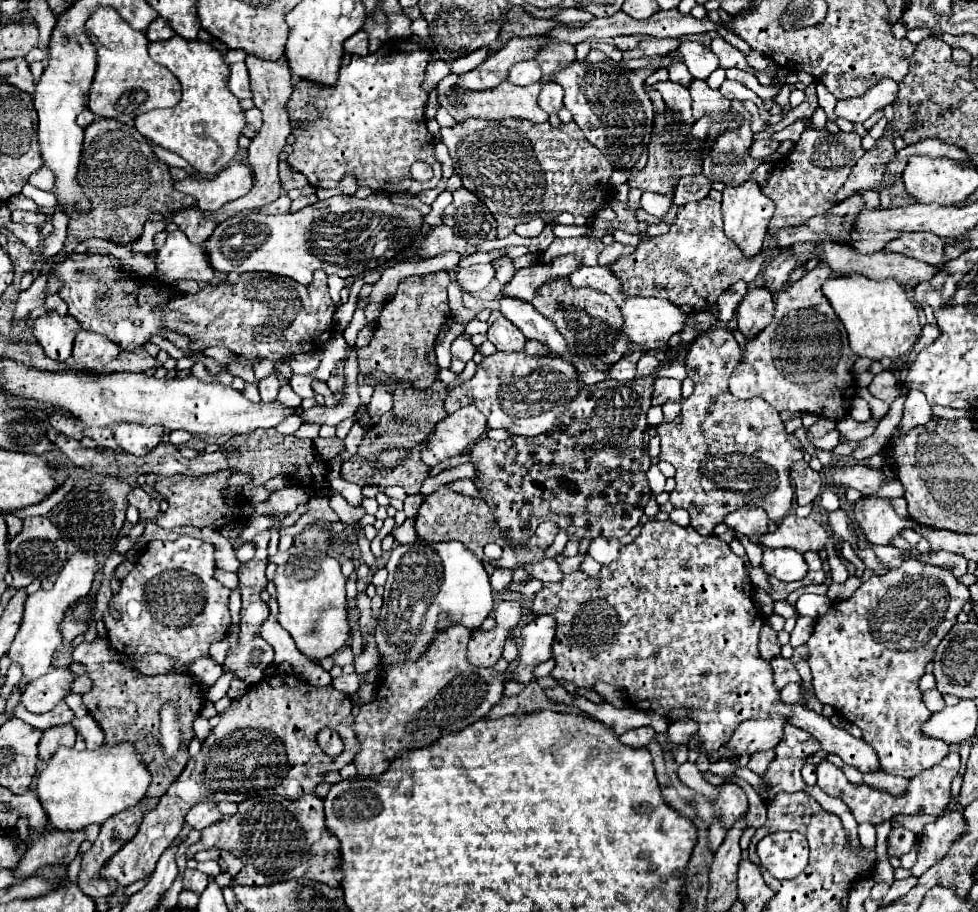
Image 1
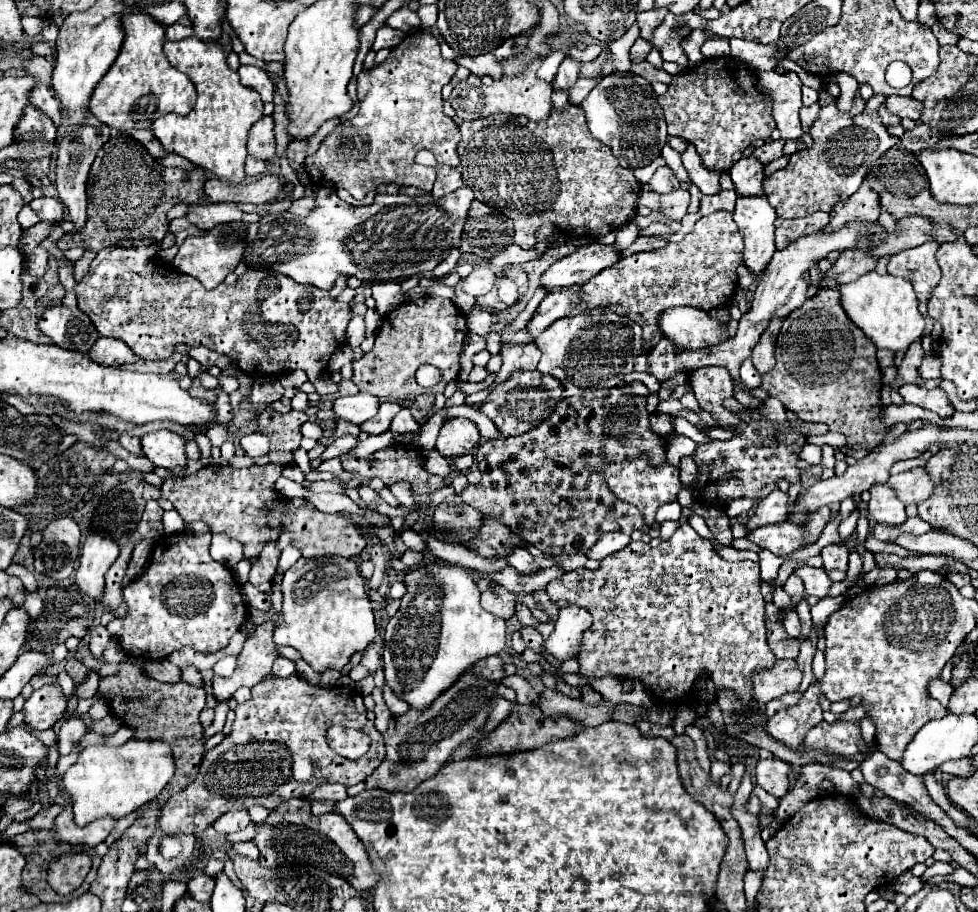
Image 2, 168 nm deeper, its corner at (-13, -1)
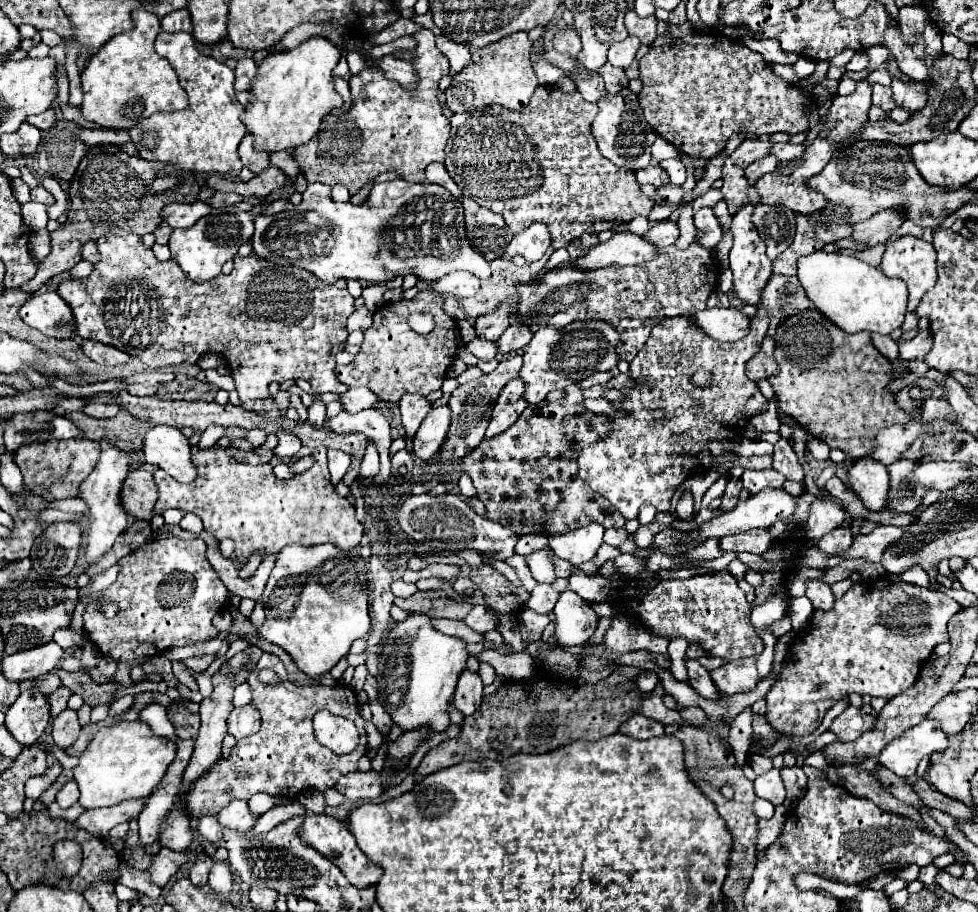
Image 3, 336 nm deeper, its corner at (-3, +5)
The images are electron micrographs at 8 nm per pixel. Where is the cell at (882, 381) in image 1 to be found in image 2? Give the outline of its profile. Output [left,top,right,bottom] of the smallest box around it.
[900,384,956,418]

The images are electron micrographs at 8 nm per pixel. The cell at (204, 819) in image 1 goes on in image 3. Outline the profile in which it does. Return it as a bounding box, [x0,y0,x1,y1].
[218,800,254,830]

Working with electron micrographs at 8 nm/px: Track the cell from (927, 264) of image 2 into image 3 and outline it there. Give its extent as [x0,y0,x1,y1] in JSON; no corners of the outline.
[880,236,936,312]

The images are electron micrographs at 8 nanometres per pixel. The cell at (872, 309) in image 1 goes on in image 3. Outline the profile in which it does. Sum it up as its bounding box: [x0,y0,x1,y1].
[798,252,908,334]

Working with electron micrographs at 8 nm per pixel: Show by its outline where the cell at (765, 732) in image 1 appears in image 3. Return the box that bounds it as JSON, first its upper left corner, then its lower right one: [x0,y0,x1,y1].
[766,578,962,738]

